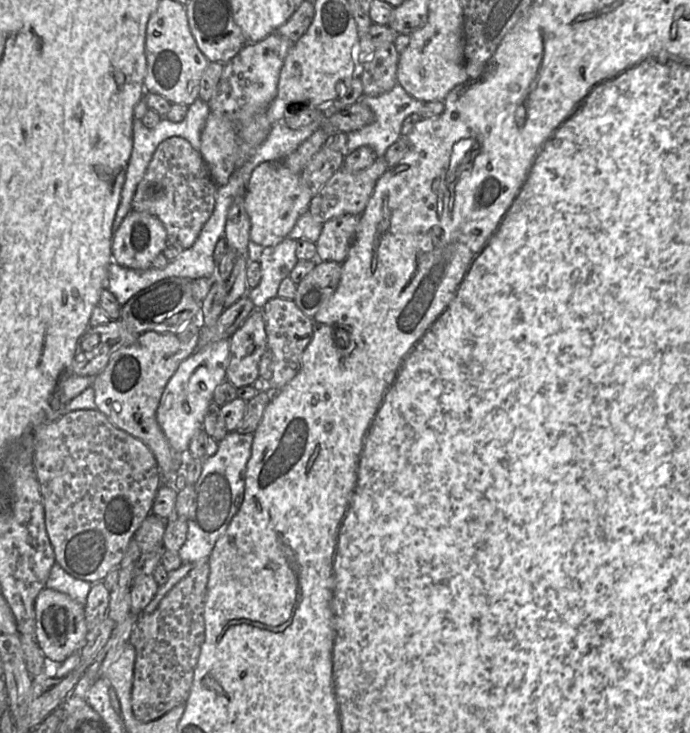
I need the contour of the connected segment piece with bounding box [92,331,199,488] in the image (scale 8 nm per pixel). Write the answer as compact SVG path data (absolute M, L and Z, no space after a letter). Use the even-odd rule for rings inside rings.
M144 332L139 335L135 343L115 352L92 384L97 409L105 414L115 426L140 439L151 449L158 463L161 485L173 488L175 488L176 473L182 468L176 467L175 452L161 429L156 415L167 383L176 373L180 364L197 350L198 337L199 335L194 335L188 342L182 342L175 333Z

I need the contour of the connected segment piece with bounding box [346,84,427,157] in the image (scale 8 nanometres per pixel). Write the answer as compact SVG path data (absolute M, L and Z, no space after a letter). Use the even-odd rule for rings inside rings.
M399 84L391 91L379 96L365 96L363 94L358 102L371 109L374 114L374 121L347 134L346 152L349 154L361 146L369 146L378 157L383 157L386 150L400 138L403 121L412 114L419 114L423 105L427 103L410 96Z

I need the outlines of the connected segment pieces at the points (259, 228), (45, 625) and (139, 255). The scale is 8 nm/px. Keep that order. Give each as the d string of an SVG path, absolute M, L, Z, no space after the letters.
M268 161L255 167L244 194L252 244L265 248L280 243L287 237L298 218L308 211L311 199L301 174L292 172L283 165L283 162Z
M45 587L36 598L35 613L35 639L46 659L61 663L72 654L80 652L88 634L85 606L67 594Z
M130 211L113 235L112 262L146 270L161 253L168 239L163 223L146 212Z

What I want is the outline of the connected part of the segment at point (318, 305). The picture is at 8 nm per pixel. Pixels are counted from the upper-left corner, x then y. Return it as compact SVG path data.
M316 261L315 267L297 285L293 299L311 319L330 300L342 276L342 263Z

